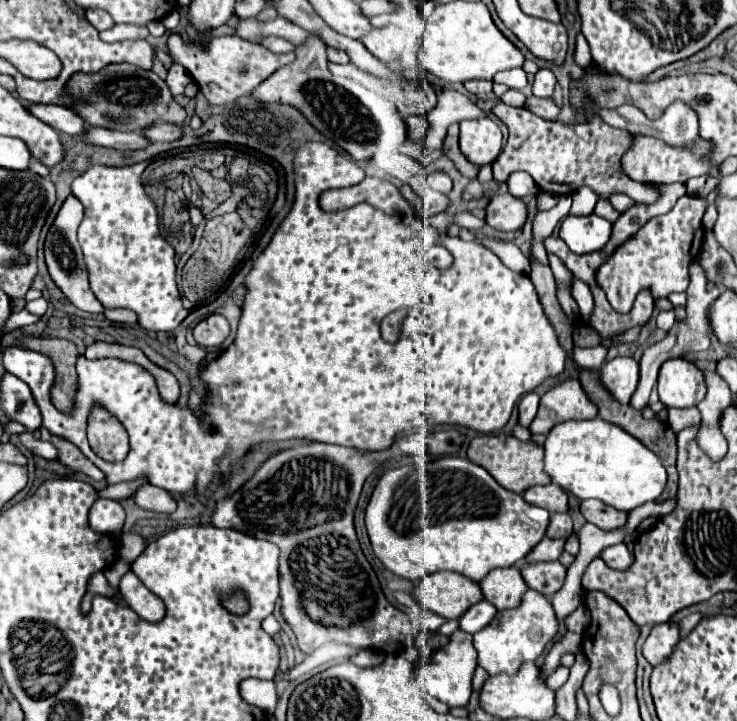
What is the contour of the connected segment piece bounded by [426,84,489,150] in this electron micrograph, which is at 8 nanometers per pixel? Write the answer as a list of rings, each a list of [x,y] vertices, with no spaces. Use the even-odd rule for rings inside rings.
[[[438,86],[438,106],[428,114],[432,124],[430,132],[426,134],[426,150],[440,148],[446,136],[446,128],[452,122],[460,122],[464,118],[487,117],[488,112],[479,109],[467,96],[454,92],[448,86]]]

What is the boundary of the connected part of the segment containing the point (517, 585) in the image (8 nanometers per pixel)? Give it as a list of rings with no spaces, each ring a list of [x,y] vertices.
[[[516,566],[492,570],[484,580],[480,580],[480,588],[482,588],[484,600],[494,604],[498,610],[516,608],[520,604],[522,594],[528,590]]]

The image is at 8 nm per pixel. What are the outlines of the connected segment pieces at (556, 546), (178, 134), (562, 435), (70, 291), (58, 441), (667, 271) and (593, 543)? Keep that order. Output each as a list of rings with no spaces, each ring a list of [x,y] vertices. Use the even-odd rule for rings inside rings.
[[[544,538],[540,544],[534,546],[534,550],[524,558],[526,562],[546,562],[546,560],[558,560],[558,556],[562,554],[564,550],[564,544],[566,540],[562,538],[556,538],[556,540],[550,540],[550,538]]]
[[[154,124],[148,130],[144,130],[146,138],[150,142],[174,142],[182,138],[182,126],[176,124]]]
[[[598,416],[592,420],[568,420],[554,426],[546,436],[544,448],[546,448],[544,472],[550,476],[554,484],[564,488],[566,492],[572,492],[578,500],[596,498],[606,506],[628,512],[646,502],[656,500],[666,486],[666,470],[660,458],[654,452],[650,452],[642,442],[636,442],[636,438],[624,432],[620,426],[608,424]]]
[[[68,196],[66,202],[62,204],[48,236],[46,236],[46,264],[48,264],[48,272],[52,276],[52,280],[56,282],[56,286],[66,294],[66,298],[80,310],[88,312],[88,314],[102,314],[104,312],[104,306],[96,300],[96,296],[92,294],[90,290],[90,284],[88,284],[88,272],[86,272],[86,266],[84,266],[84,256],[82,256],[82,250],[80,250],[80,244],[76,240],[76,230],[82,222],[82,206],[80,202],[74,198],[74,196]]]
[[[44,426],[34,432],[34,438],[52,442],[52,444],[58,448],[58,458],[60,458],[60,462],[62,462],[64,466],[68,466],[68,468],[72,468],[72,470],[76,470],[76,472],[82,472],[82,474],[90,476],[94,481],[101,481],[105,478],[104,473],[94,466],[94,464],[92,464],[72,442],[68,442],[66,438],[56,438],[56,436],[50,434],[48,430],[44,430]]]
[[[684,196],[676,206],[664,214],[650,218],[636,236],[622,242],[616,252],[602,264],[596,274],[600,288],[606,292],[608,302],[616,312],[630,312],[632,302],[640,290],[650,290],[654,300],[668,298],[672,292],[684,292],[688,288],[688,268],[696,260],[702,240],[702,216],[706,210],[706,200],[696,196]]]
[[[588,522],[580,530],[574,530],[574,534],[578,536],[578,542],[580,542],[580,552],[576,556],[576,560],[578,560],[578,582],[580,582],[586,566],[594,558],[598,558],[604,548],[622,542],[624,532],[626,532],[624,528],[618,528],[618,530],[612,530],[612,532],[598,530],[596,526],[592,526]]]

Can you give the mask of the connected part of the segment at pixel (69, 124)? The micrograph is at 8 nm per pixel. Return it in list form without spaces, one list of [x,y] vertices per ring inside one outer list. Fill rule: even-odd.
[[[32,104],[30,112],[36,114],[42,122],[52,126],[58,132],[70,134],[70,136],[82,136],[88,130],[88,124],[72,110],[64,106],[44,106],[44,104]]]

